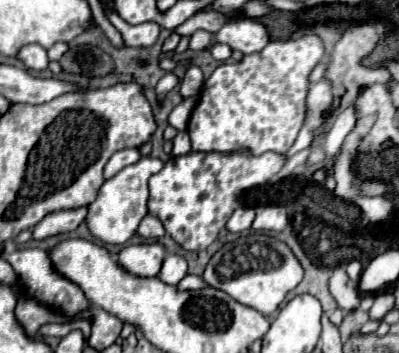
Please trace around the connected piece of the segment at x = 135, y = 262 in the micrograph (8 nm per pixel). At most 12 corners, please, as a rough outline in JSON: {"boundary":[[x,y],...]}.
{"boundary":[[160,243],[126,245],[116,263],[136,277],[156,277]]}

